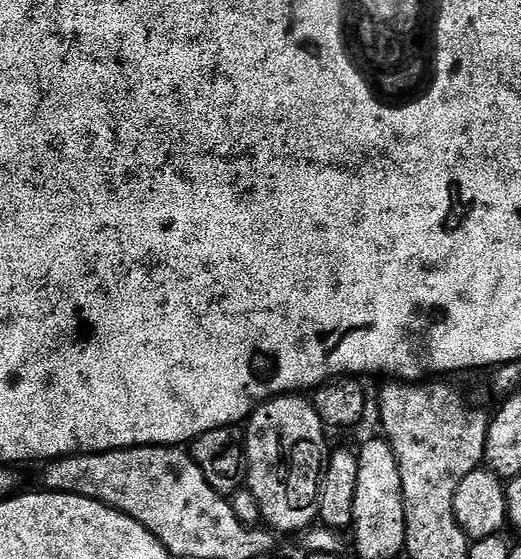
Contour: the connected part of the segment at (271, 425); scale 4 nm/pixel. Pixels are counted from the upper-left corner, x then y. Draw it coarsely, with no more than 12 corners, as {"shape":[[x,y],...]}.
{"shape":[[305,395],[264,401],[243,436],[270,530],[318,520],[325,424]]}

